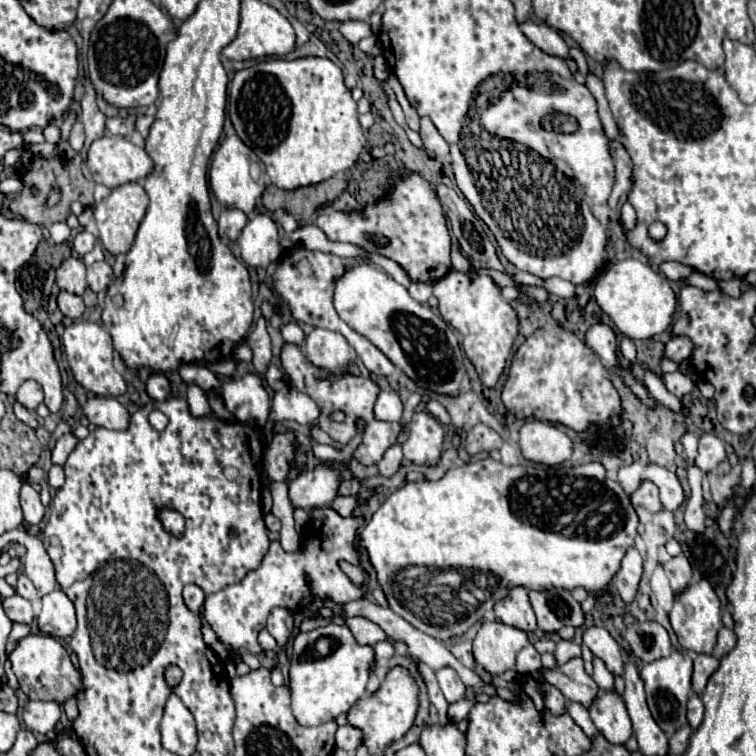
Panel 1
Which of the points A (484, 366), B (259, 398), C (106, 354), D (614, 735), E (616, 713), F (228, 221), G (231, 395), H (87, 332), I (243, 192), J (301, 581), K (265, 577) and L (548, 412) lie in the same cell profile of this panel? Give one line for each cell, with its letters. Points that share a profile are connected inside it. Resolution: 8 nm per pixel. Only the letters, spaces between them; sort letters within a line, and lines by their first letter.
A
B G
C H
D E
F
I
J K
L

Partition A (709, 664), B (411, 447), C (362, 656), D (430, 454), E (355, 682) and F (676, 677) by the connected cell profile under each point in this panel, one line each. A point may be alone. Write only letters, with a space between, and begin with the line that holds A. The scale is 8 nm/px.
A
B D
C E
F

